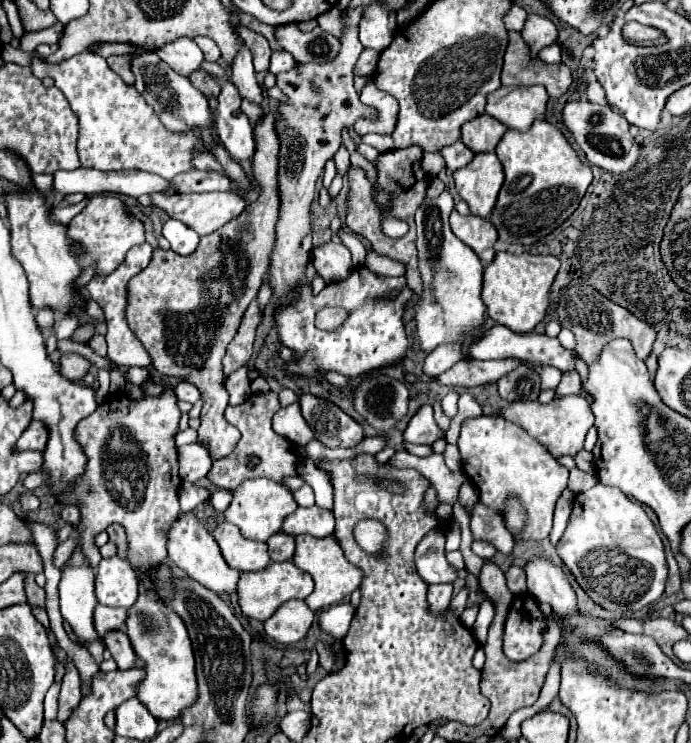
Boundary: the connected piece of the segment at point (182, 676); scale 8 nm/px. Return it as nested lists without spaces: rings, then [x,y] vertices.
[[[141,582],[139,598],[129,610],[127,618],[127,636],[137,656],[147,662],[147,676],[139,684],[137,696],[157,720],[175,722],[183,714],[183,708],[189,708],[195,702],[195,696],[199,696],[193,648],[183,620],[173,610],[169,610],[157,596],[147,596],[145,590],[147,586]]]

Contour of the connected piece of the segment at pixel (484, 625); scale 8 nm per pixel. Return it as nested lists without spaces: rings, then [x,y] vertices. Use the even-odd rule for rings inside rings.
[[[485,598],[479,606],[476,621],[472,627],[473,635],[480,645],[484,645],[487,639],[487,633],[490,623],[495,614],[494,606]]]

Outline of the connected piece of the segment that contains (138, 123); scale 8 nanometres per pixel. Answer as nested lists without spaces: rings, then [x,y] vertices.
[[[81,52],[73,58],[61,62],[61,64],[47,64],[43,60],[33,60],[31,70],[37,78],[51,76],[55,80],[55,86],[67,96],[71,102],[71,108],[75,114],[79,114],[79,142],[77,152],[83,168],[97,168],[103,172],[113,170],[145,170],[163,176],[165,180],[171,180],[173,176],[181,172],[193,170],[193,152],[209,152],[205,140],[201,138],[199,130],[191,130],[185,134],[175,134],[171,130],[165,130],[165,126],[155,116],[153,108],[143,100],[143,96],[135,90],[135,86],[125,84],[105,62],[105,58],[93,54],[93,52]]]

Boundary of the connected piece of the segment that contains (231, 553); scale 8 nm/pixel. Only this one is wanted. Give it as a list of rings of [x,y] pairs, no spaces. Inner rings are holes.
[[[223,522],[213,530],[213,538],[217,540],[225,562],[237,572],[245,570],[263,570],[271,560],[267,554],[265,542],[247,540],[241,536],[239,528]]]

